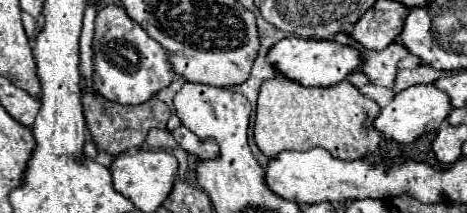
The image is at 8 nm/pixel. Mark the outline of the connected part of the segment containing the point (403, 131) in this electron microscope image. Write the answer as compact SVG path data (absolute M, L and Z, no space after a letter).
M413 85L393 97L393 101L381 109L379 117L373 121L373 127L387 139L395 139L399 143L411 143L419 135L427 131L435 131L451 113L451 99L445 91L435 85Z

